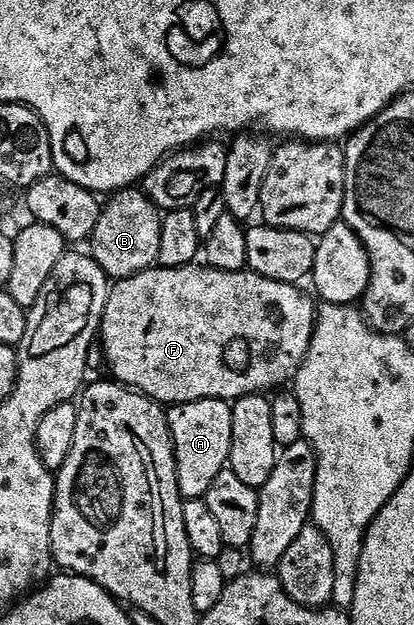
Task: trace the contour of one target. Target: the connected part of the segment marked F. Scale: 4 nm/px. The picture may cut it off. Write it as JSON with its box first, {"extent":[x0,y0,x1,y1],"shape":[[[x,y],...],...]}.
{"extent":[100,266,316,406],"shape":[[[155,266],[149,268],[147,272],[141,272],[135,276],[129,276],[126,280],[117,281],[110,289],[110,297],[108,298],[108,306],[104,310],[102,315],[102,327],[100,329],[100,348],[102,344],[102,352],[106,355],[106,364],[110,367],[109,375],[113,379],[117,380],[119,384],[125,384],[127,388],[134,388],[138,392],[143,392],[148,398],[157,400],[159,404],[163,406],[173,406],[175,404],[187,404],[188,402],[196,402],[197,400],[225,400],[227,402],[233,402],[239,400],[242,396],[257,396],[259,394],[269,393],[269,388],[273,390],[281,389],[283,386],[289,385],[293,381],[297,371],[301,368],[302,364],[306,361],[306,355],[310,349],[310,343],[314,337],[314,325],[316,323],[316,304],[313,304],[308,297],[301,291],[301,287],[293,284],[285,284],[284,282],[276,282],[275,280],[269,280],[263,276],[256,275],[255,272],[249,270],[243,270],[240,272],[222,272],[219,269],[211,268],[209,266],[187,266],[185,268],[164,268],[161,266]]]}

